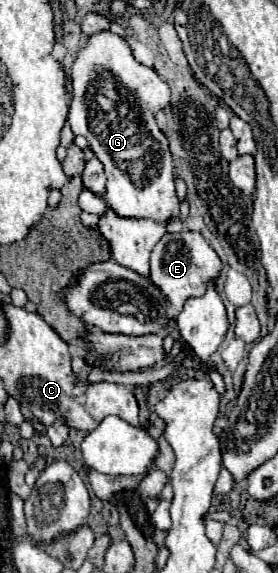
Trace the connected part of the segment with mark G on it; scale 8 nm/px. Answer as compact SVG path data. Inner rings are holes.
M100 30L86 36L84 48L78 52L72 70L72 102L68 122L74 134L82 134L94 156L102 162L104 172L108 176L106 184L106 206L116 210L120 216L134 218L152 218L156 222L168 222L178 216L178 196L174 190L174 164L168 148L168 140L156 124L156 114L170 104L170 88L156 74L154 68L140 64L134 58L128 36L118 36L110 30ZM120 82L124 82L124 90L132 96L132 100L120 100Z

